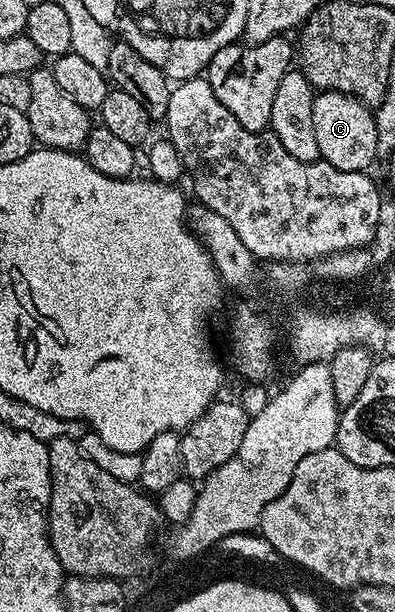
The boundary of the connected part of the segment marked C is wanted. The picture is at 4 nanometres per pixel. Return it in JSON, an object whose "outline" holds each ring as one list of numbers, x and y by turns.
{"outline":[[336,90,322,91,313,100,314,109,314,133,315,140,318,141,320,159,331,164,332,167,340,171,363,172,370,169,373,160,378,157,378,133,375,132,375,122,372,111,362,105,357,98,349,94,339,93]]}

